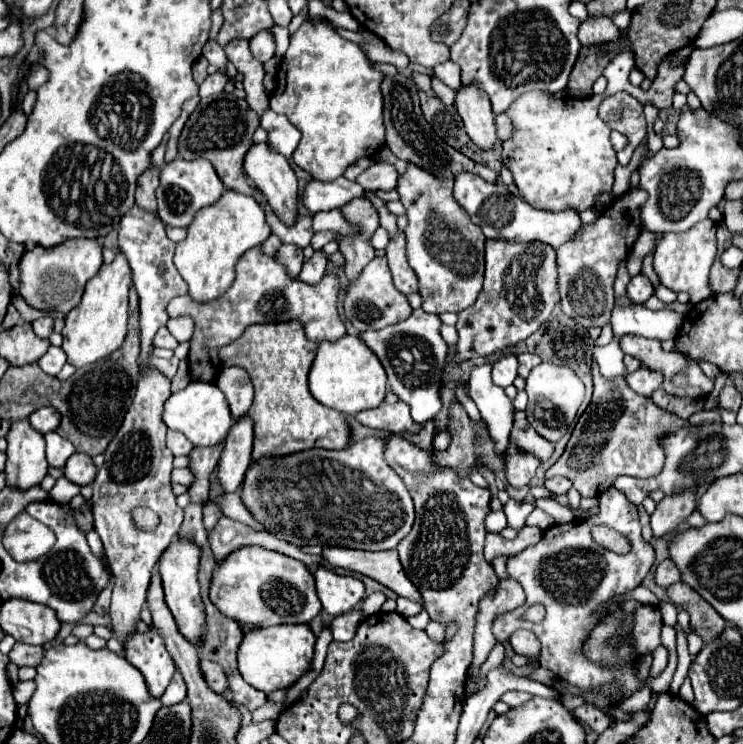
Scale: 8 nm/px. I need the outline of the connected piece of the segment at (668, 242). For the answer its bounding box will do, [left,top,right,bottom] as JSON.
[654,220,716,304]

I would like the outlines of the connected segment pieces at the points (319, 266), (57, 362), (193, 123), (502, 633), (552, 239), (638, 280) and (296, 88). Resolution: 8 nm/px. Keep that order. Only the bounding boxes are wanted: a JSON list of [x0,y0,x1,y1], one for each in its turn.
[[300,252,328,284],[40,346,66,376],[180,92,266,204],[492,488,654,722],[454,174,580,248],[628,274,654,304],[270,18,384,182]]

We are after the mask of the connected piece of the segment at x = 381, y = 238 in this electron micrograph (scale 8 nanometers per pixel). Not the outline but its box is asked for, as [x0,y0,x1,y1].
[368,226,388,250]

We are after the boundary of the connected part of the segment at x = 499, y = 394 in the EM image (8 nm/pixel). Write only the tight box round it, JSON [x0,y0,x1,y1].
[468,364,514,456]

